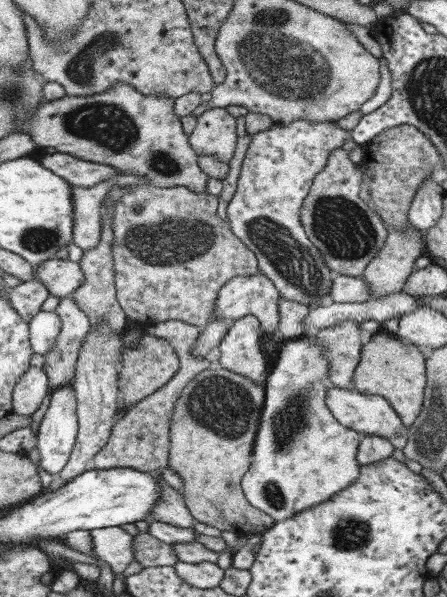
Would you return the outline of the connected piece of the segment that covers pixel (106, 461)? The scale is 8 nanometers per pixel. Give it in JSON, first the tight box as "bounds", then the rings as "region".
{"bounds":[92,320,211,473],"region":[[[167,320],[159,322],[158,324],[147,325],[143,330],[143,333],[163,338],[164,340],[167,340],[167,343],[171,344],[173,351],[178,355],[178,370],[173,374],[173,377],[165,383],[165,385],[162,385],[159,389],[150,393],[149,397],[139,401],[135,406],[131,405],[128,407],[119,423],[115,422],[112,425],[106,444],[92,457],[94,461],[93,465],[96,470],[127,467],[129,469],[134,469],[135,471],[142,471],[143,473],[157,473],[166,468],[168,465],[169,424],[175,401],[179,398],[179,394],[185,387],[185,384],[194,375],[197,375],[200,371],[211,367],[207,360],[197,359],[196,353],[194,353],[194,350],[192,349],[194,341],[198,338],[195,326],[186,324],[179,320]]]}

